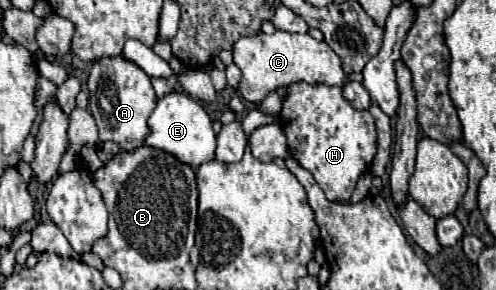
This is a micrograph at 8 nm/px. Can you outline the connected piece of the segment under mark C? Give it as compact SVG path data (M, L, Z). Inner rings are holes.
M276 30L270 36L260 32L256 36L240 38L234 46L234 64L242 70L238 90L242 98L252 104L260 104L278 86L288 86L294 82L330 84L330 86L346 84L342 60L326 42L318 42L310 34L290 34Z

